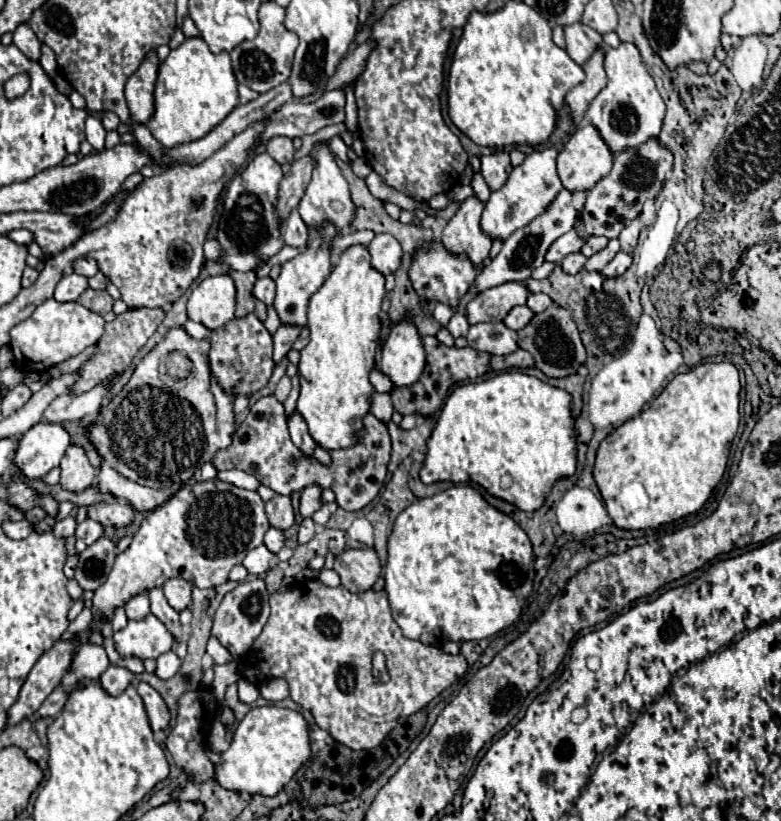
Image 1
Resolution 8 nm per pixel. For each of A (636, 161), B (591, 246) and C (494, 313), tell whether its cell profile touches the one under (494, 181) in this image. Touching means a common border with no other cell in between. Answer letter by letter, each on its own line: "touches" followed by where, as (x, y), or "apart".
A: apart
B: apart
C: apart

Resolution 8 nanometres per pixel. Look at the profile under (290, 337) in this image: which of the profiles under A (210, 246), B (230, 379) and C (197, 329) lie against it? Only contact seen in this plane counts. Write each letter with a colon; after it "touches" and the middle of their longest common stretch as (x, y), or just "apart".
A: apart
B: touches (272, 351)
C: apart

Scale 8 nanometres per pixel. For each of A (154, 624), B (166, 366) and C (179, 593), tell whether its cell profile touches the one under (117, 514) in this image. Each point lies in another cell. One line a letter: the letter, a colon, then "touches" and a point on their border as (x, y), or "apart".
A: apart
B: touches (124, 501)
C: apart

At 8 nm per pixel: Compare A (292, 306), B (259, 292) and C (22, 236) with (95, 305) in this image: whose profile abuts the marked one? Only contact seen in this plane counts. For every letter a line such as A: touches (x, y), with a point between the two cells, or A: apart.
A: apart
B: apart
C: apart

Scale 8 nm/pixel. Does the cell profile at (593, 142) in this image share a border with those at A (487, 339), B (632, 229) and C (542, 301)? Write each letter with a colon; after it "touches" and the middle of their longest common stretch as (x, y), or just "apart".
A: apart
B: apart
C: apart

